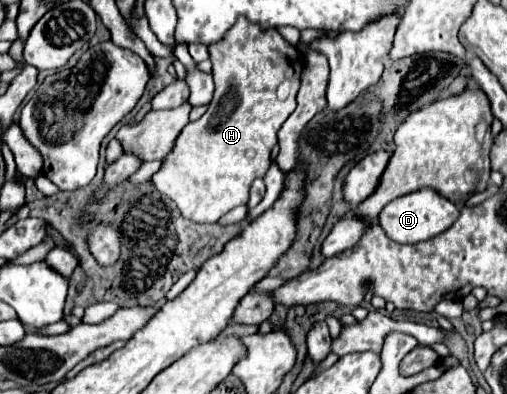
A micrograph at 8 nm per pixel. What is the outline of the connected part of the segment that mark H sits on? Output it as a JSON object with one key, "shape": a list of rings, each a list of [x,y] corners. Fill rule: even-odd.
{"shape":[[[245,19],[237,21],[221,41],[209,45],[215,93],[201,119],[189,123],[173,151],[165,157],[153,185],[171,197],[183,217],[195,223],[217,223],[233,207],[247,205],[253,179],[265,177],[277,131],[295,111],[303,53],[287,43],[277,29],[263,29]],[[281,85],[289,85],[287,99],[279,99]]]}

